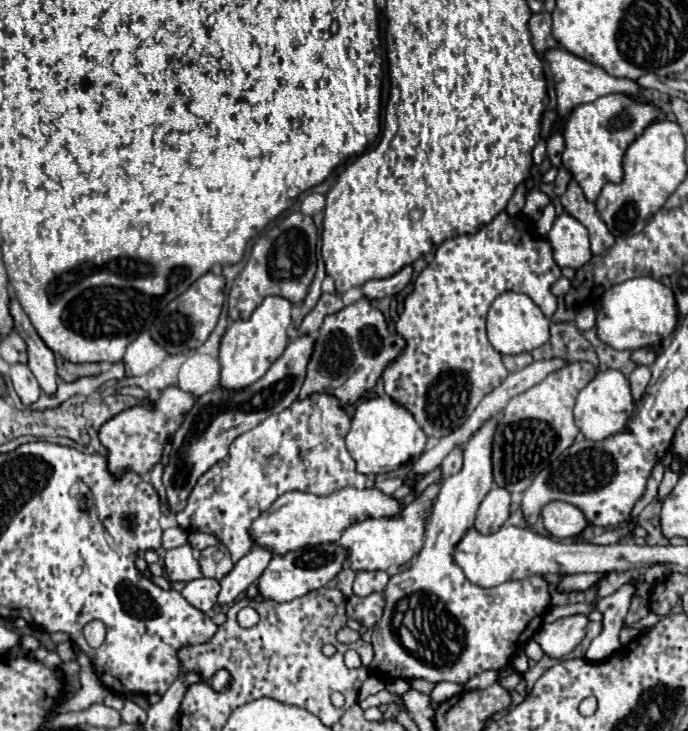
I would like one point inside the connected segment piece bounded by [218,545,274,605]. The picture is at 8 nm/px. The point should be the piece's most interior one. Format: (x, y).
(249, 568)

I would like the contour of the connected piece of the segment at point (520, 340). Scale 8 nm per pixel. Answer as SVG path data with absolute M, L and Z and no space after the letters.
M506 291L500 297L496 297L496 301L490 305L490 311L488 311L488 339L492 347L502 355L504 353L518 355L544 345L550 337L548 327L550 327L550 321L544 317L540 307L524 293Z

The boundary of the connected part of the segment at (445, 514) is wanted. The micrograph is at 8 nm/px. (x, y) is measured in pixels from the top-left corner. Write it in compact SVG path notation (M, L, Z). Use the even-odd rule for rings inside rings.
M496 417L488 419L468 439L464 445L462 469L442 481L430 523L426 527L426 541L416 557L416 563L390 577L384 589L386 609L372 633L374 661L370 665L370 673L380 673L386 681L398 677L418 677L432 683L468 683L468 679L478 675L480 669L500 669L512 659L510 655L526 647L550 609L550 589L542 575L484 589L472 585L464 577L462 569L452 561L454 545L474 525L474 517L484 495L494 487L492 439L496 433L496 423ZM394 623L404 623L414 635L440 635L440 663L416 657L408 651L402 645L398 631L394 631Z

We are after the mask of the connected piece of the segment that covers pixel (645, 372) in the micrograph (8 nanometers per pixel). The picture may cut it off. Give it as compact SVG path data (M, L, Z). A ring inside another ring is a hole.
M640 365L640 367L636 367L636 369L630 373L628 381L630 381L630 389L632 389L634 401L638 401L638 399L644 395L650 379L652 379L652 375L650 375L650 369L648 369L646 365Z

